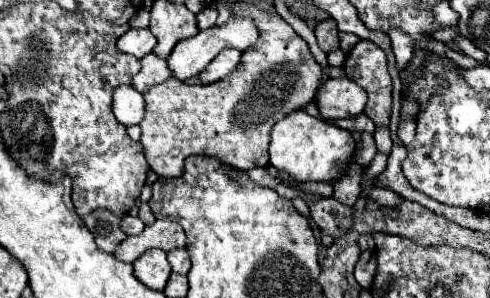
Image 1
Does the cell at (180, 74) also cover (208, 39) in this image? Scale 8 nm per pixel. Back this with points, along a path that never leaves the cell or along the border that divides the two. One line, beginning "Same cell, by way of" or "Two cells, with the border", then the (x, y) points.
Same cell, by way of (193, 53)

